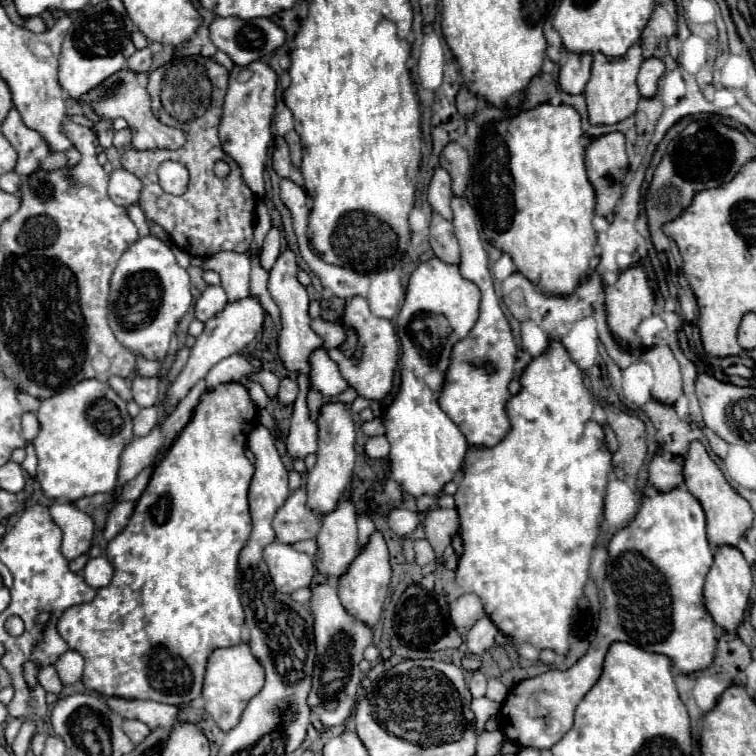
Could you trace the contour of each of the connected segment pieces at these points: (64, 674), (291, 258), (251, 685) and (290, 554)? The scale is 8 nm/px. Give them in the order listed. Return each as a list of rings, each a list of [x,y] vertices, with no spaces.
[[[63,653],[57,663],[55,663],[55,669],[63,681],[63,685],[71,685],[75,681],[81,679],[83,675],[83,657],[79,653]]]
[[[285,247],[283,253],[279,255],[279,259],[275,261],[273,269],[269,271],[269,293],[273,297],[273,301],[277,303],[277,307],[281,309],[281,319],[283,319],[283,331],[279,333],[279,355],[285,363],[287,369],[291,369],[293,373],[301,371],[301,373],[309,373],[309,353],[321,345],[321,337],[311,329],[311,317],[309,317],[309,295],[305,291],[305,287],[297,281],[297,259],[295,253]]]
[[[247,643],[215,649],[207,661],[207,673],[205,673],[203,693],[201,693],[205,699],[207,715],[223,731],[233,729],[239,723],[241,713],[249,703],[249,699],[261,691],[263,677],[265,677],[263,665],[259,665],[259,659],[251,653]]]
[[[273,541],[263,549],[263,559],[269,567],[273,585],[281,593],[293,593],[297,589],[309,587],[313,581],[313,559],[307,553],[295,551],[291,545]]]

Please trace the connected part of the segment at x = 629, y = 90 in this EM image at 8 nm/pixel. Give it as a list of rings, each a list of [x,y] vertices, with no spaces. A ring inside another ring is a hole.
[[[635,43],[629,47],[629,51],[623,57],[605,57],[603,53],[593,55],[593,67],[591,67],[591,79],[583,91],[587,99],[587,109],[589,109],[589,121],[591,123],[603,123],[603,125],[613,125],[617,121],[623,121],[631,117],[637,109],[637,103],[641,99],[639,89],[637,89],[637,73],[643,61],[643,51],[641,45]]]

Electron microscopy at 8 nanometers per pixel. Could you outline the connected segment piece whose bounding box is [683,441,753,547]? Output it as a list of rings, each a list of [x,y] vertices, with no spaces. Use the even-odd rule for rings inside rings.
[[[693,441],[689,445],[687,455],[683,457],[683,477],[685,477],[685,487],[689,489],[691,495],[697,497],[701,507],[705,509],[707,517],[707,539],[711,545],[737,545],[739,537],[751,527],[753,523],[753,509],[747,499],[743,499],[723,477],[721,469],[717,463],[711,459],[707,449],[699,443]]]

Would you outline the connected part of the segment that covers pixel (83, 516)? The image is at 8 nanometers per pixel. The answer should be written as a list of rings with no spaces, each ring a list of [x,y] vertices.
[[[59,501],[49,507],[49,513],[63,531],[61,553],[69,561],[87,553],[95,535],[93,519],[87,513],[79,511],[73,503],[59,503]]]

